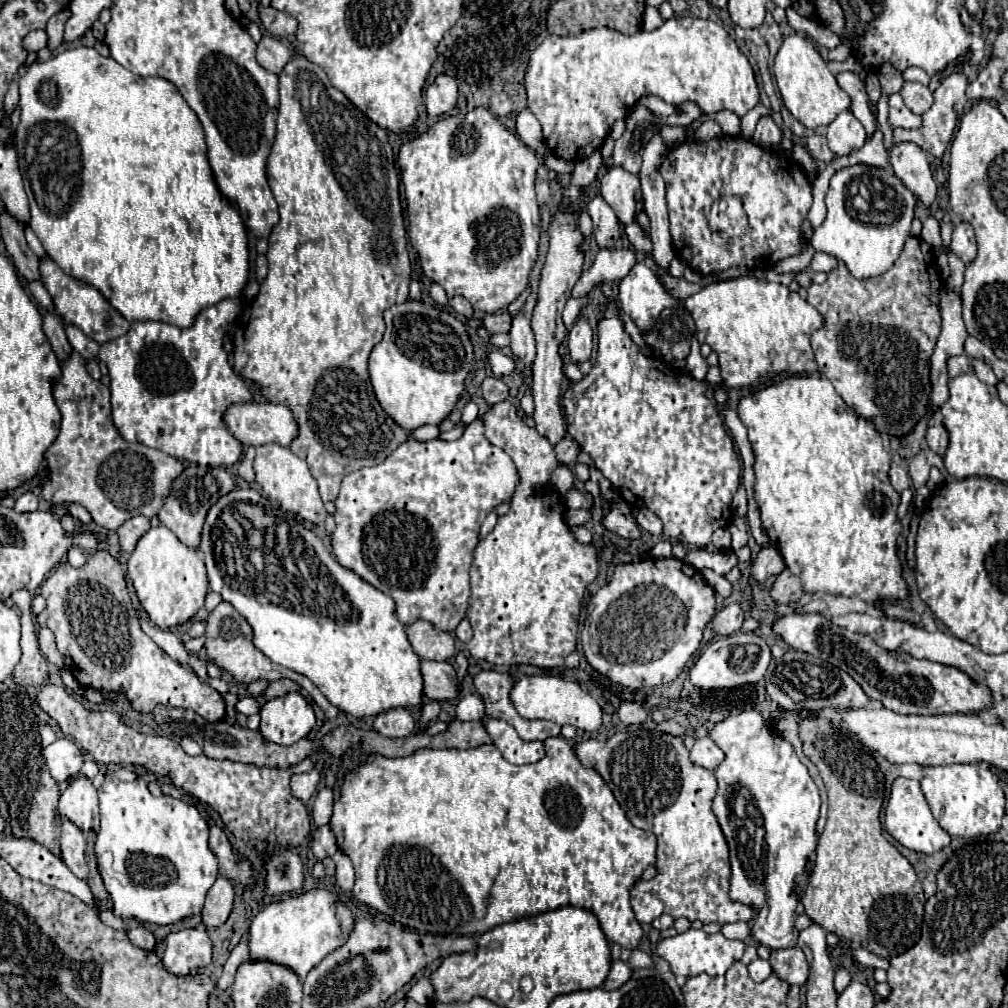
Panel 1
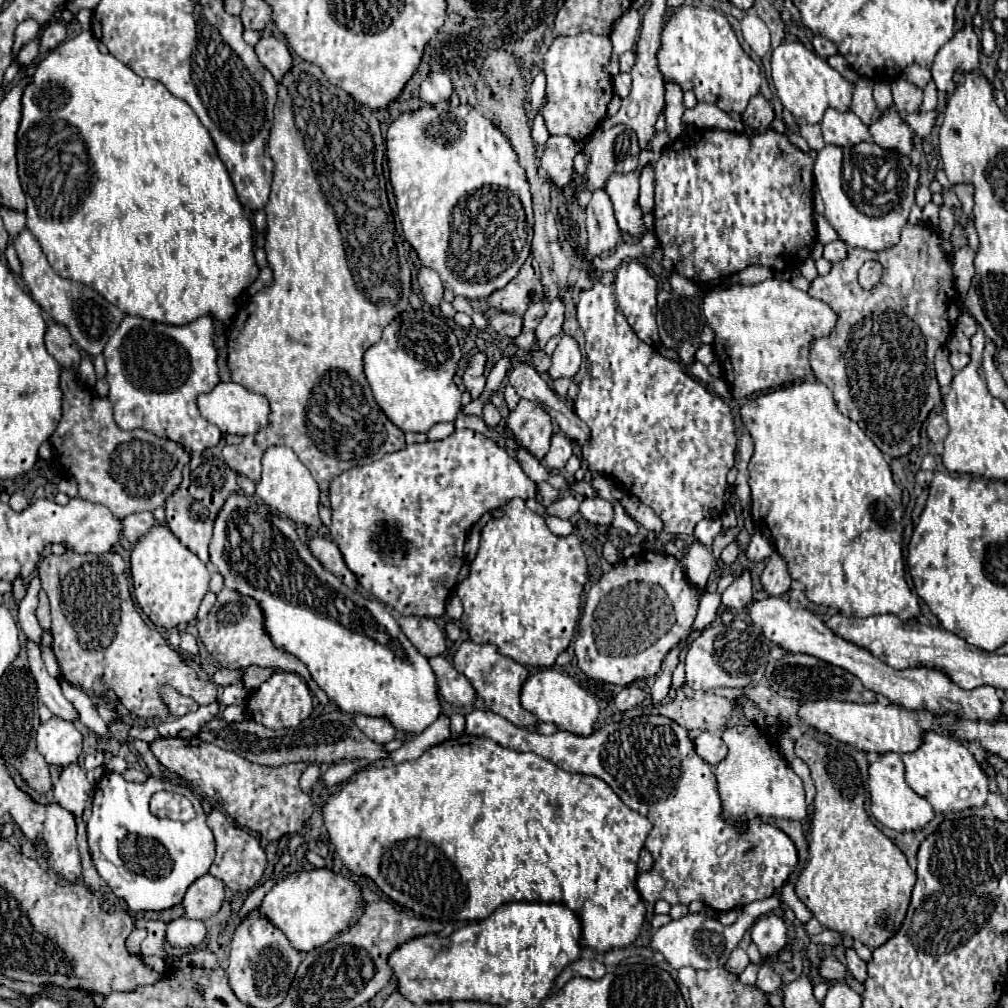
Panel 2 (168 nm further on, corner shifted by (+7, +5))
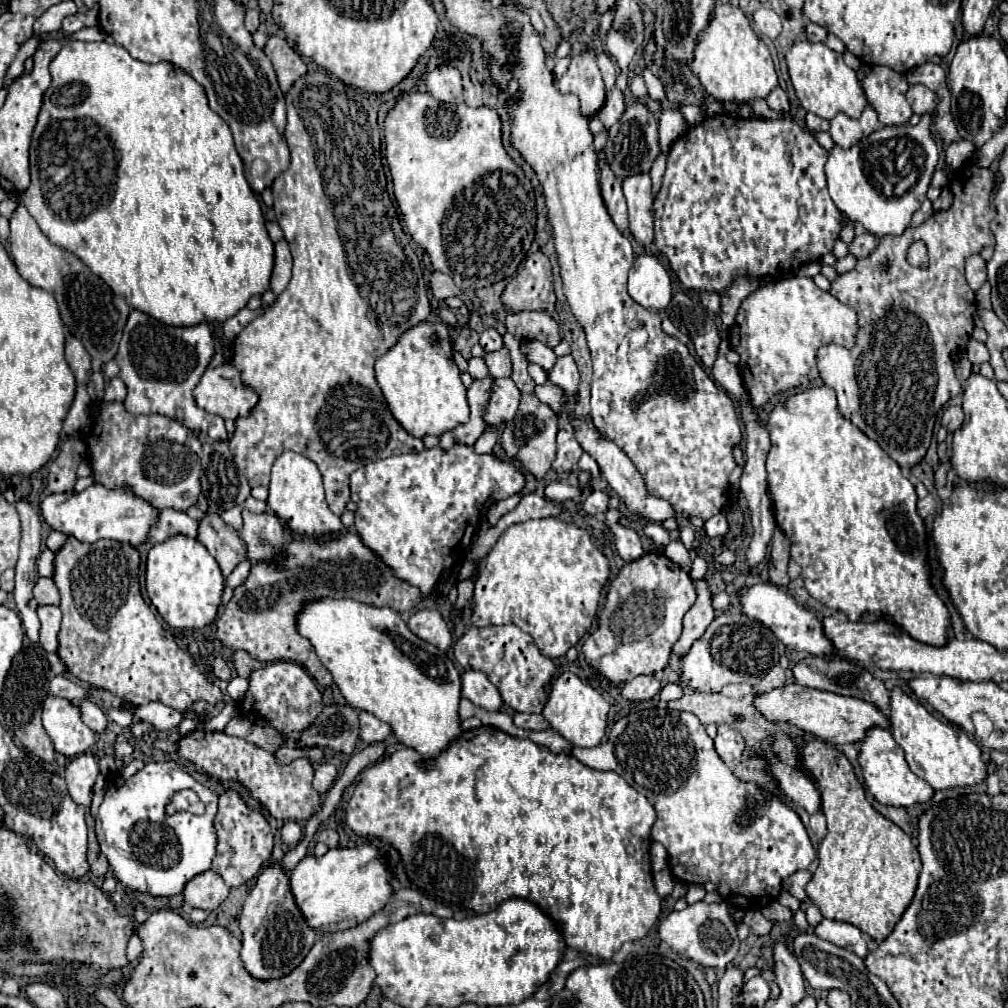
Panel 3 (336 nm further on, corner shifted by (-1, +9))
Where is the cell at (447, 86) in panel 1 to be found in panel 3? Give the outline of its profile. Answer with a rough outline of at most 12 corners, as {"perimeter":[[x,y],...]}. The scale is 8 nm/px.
{"perimeter":[[443,65],[425,79],[427,91],[447,103],[463,101],[461,73]]}

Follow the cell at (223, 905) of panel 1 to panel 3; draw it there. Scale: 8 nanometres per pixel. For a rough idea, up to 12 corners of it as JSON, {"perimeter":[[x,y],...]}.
{"perimeter":[[215,871],[187,881],[185,903],[215,911],[229,887]]}

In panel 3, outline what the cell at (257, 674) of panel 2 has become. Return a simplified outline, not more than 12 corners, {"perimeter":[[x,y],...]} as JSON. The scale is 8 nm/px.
{"perimeter":[[245,651],[231,655],[233,667],[241,677],[249,677],[251,671],[263,663],[253,659]]}

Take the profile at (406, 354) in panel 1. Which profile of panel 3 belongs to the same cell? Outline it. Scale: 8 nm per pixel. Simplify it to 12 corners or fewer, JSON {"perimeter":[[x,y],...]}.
{"perimeter":[[427,321],[375,363],[413,437],[469,421],[451,333]]}

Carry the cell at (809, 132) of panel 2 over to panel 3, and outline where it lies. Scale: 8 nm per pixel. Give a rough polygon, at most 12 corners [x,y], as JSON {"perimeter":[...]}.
{"perimeter":[[807,113],[809,131],[829,131],[829,121]]}

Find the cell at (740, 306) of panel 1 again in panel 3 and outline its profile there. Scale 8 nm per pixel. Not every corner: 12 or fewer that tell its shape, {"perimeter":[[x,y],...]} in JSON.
{"perimeter":[[809,277],[753,291],[729,343],[755,407],[851,349],[857,313]]}

